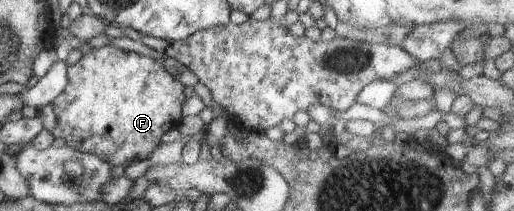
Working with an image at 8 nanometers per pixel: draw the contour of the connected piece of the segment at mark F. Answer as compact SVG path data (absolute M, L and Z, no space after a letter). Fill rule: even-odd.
M107 45L95 48L92 52L83 55L75 65L68 67L67 75L69 83L67 83L65 89L57 95L50 104L41 107L36 116L41 120L43 130L52 133L55 138L63 137L67 146L73 147L73 149L77 149L77 151L81 151L81 153L97 155L97 157L101 157L103 161L107 161L107 163L113 167L119 165L127 166L137 161L147 160L147 157L153 153L153 149L159 145L161 136L170 129L177 128L181 118L184 116L181 109L183 103L185 103L185 100L188 98L183 92L184 86L179 81L175 80L175 78L173 79L169 72L163 67L162 62L151 59L150 57L145 57L131 51L123 51L117 47Z

